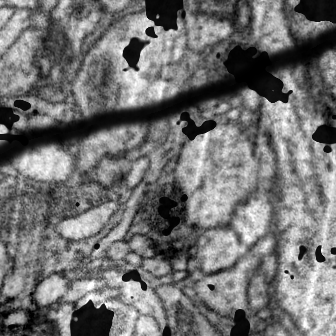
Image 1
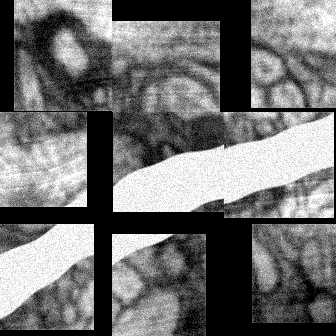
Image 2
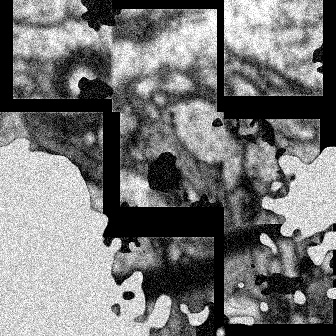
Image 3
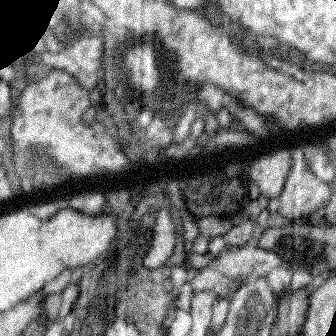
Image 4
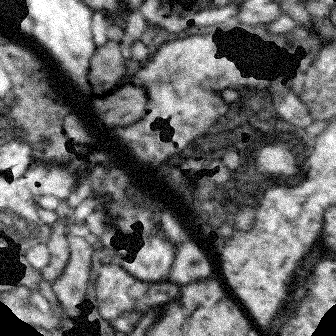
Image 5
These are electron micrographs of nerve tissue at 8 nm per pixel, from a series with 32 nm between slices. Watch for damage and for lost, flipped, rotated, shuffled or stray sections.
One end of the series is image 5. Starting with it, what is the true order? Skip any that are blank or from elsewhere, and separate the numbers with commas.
5, 2, 1, 4, 3

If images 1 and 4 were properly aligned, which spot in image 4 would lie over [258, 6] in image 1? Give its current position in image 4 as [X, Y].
[102, 2]

